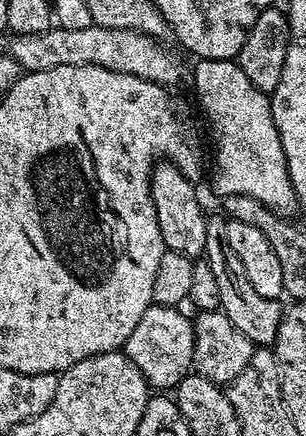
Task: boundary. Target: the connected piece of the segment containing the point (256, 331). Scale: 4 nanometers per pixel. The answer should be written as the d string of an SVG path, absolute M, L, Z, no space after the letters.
M210 215L206 219L207 242L203 256L212 264L215 278L219 282L220 311L234 324L236 330L246 335L254 346L271 346L279 334L279 322L283 311L282 301L262 298L255 291L255 286L251 286L251 278L247 278L243 270L243 262L239 262L239 258L235 258L235 250L231 250L231 246L223 242L223 220L220 215L218 216Z

